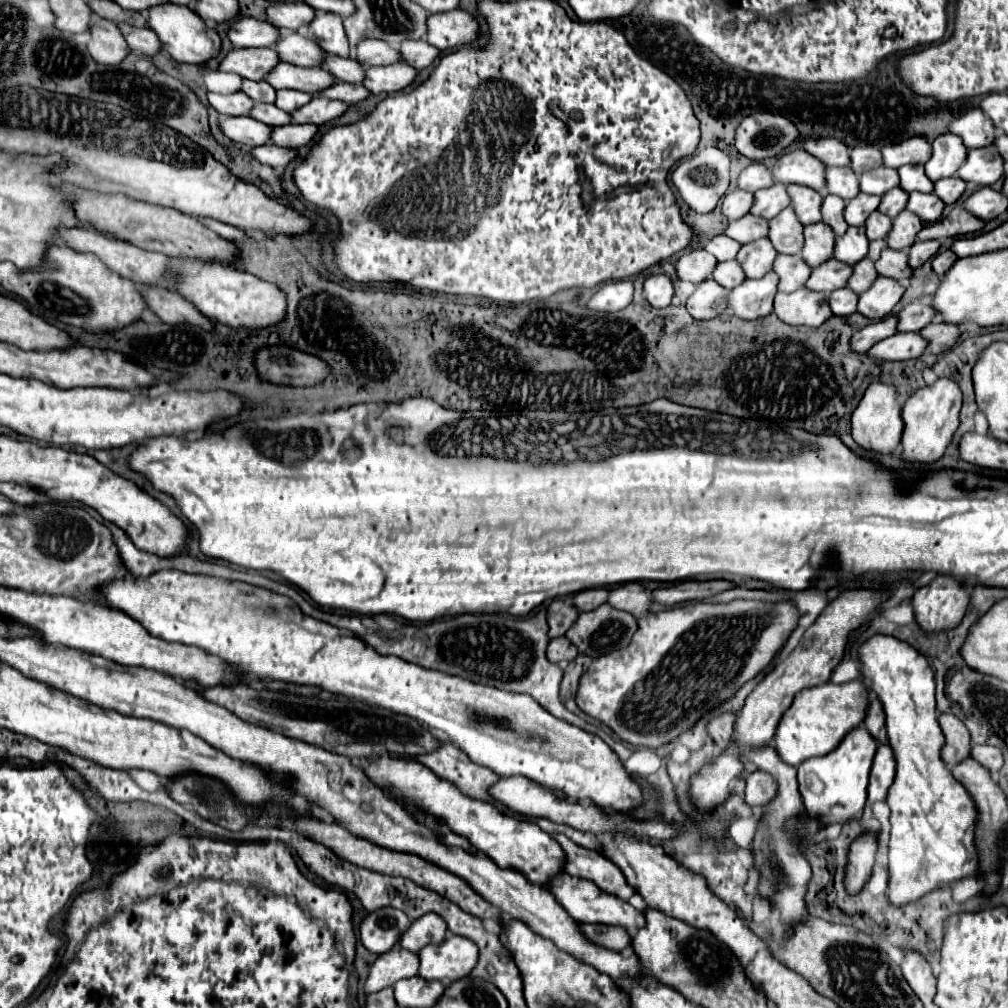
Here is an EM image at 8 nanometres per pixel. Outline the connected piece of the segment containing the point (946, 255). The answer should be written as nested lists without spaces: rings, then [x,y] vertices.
[[[948,249],[948,251],[938,253],[938,255],[932,259],[932,267],[934,267],[934,271],[942,277],[942,275],[946,275],[946,271],[956,263],[956,259],[958,259],[958,255]]]

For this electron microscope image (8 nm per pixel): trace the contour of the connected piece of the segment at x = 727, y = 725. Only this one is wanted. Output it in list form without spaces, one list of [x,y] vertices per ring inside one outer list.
[[[722,713],[720,717],[716,717],[708,723],[708,733],[720,749],[728,749],[728,745],[732,745],[734,723],[736,723],[736,715],[732,715],[732,713]]]

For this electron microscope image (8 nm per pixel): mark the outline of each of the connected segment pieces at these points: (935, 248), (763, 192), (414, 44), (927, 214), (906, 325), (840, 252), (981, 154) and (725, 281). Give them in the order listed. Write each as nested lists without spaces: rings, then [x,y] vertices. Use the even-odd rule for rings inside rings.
[[[916,241],[910,247],[910,267],[918,269],[940,251],[940,241]]]
[[[776,183],[774,187],[768,187],[768,189],[760,189],[754,195],[756,195],[756,203],[750,213],[764,217],[764,219],[776,217],[782,209],[786,209],[790,205],[786,185],[782,185],[782,183]]]
[[[420,39],[420,41],[404,41],[400,45],[400,51],[402,51],[404,61],[408,65],[416,67],[418,71],[432,65],[434,59],[440,55],[440,51],[436,47],[432,47],[432,45],[428,45],[428,41],[424,41],[424,39]]]
[[[910,193],[910,199],[908,199],[908,211],[916,213],[922,221],[938,221],[942,211],[944,211],[944,203],[940,201],[940,197],[936,197],[934,193]]]
[[[910,303],[900,311],[900,321],[898,321],[898,331],[920,331],[928,323],[934,321],[936,309],[926,303]]]
[[[850,227],[846,235],[836,239],[834,257],[838,261],[856,265],[856,261],[862,261],[866,255],[868,255],[868,237],[864,237],[864,227]]]
[[[994,145],[982,149],[970,149],[964,165],[958,169],[958,177],[964,181],[974,181],[978,185],[994,185],[1004,169],[1002,157]]]
[[[724,261],[720,263],[714,273],[712,273],[712,279],[718,281],[722,287],[726,289],[734,289],[736,285],[744,283],[746,279],[746,273],[740,269],[740,263],[738,261]]]

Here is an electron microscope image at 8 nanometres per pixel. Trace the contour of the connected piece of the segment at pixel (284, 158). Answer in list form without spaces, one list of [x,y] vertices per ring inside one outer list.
[[[262,145],[254,147],[252,155],[270,167],[288,167],[288,163],[296,161],[298,151],[296,149],[286,149],[286,147],[276,147],[276,145]]]

